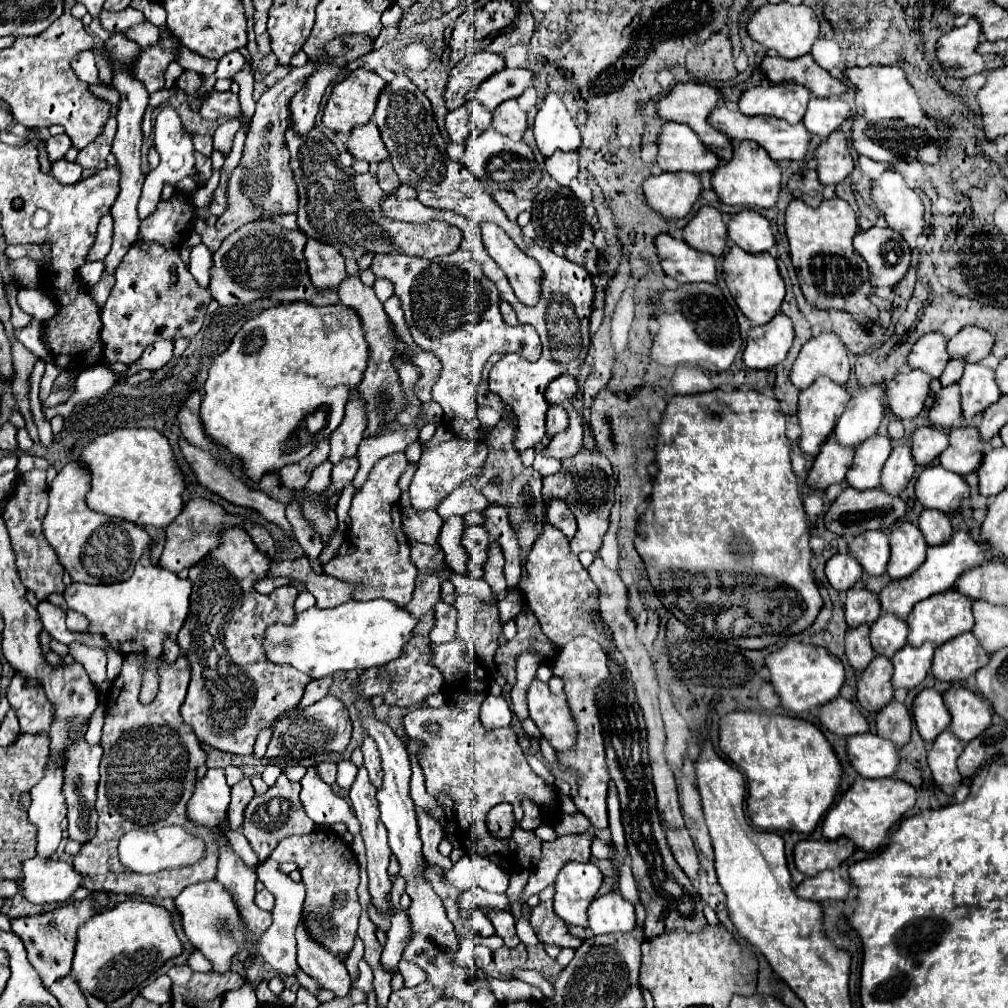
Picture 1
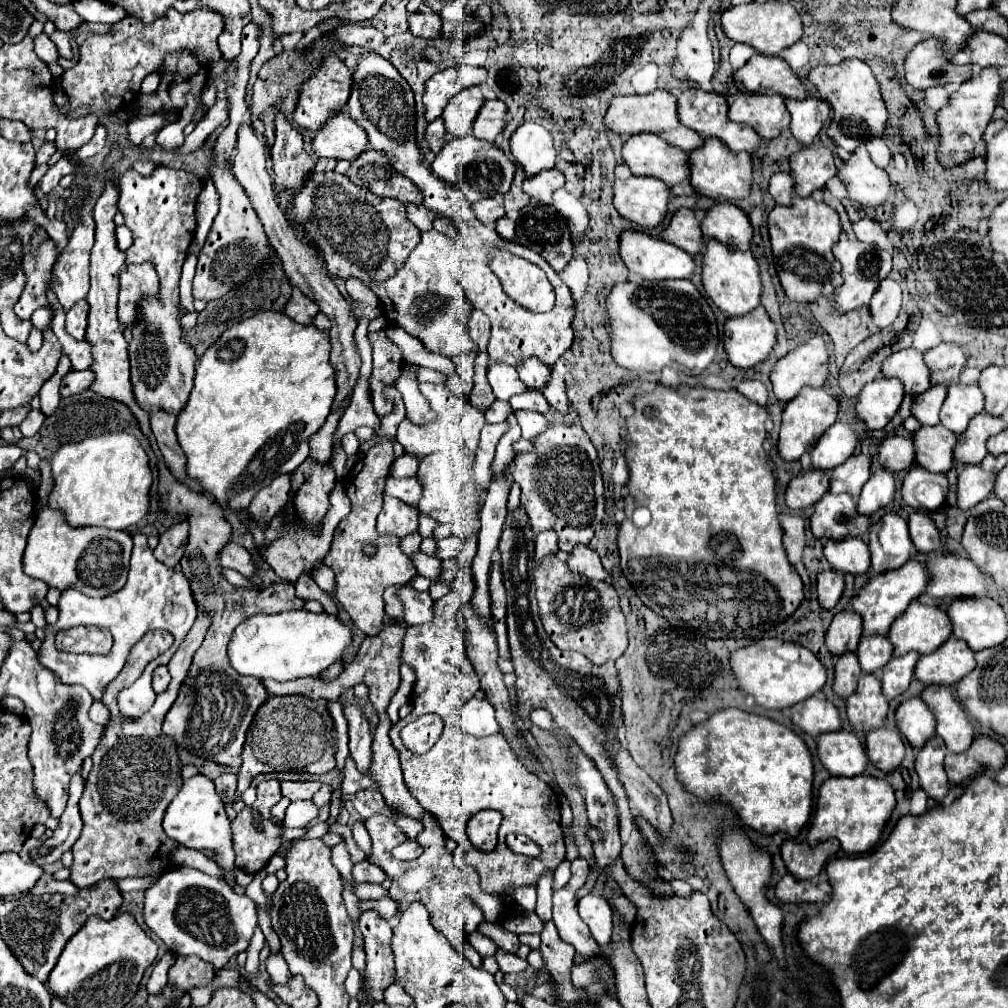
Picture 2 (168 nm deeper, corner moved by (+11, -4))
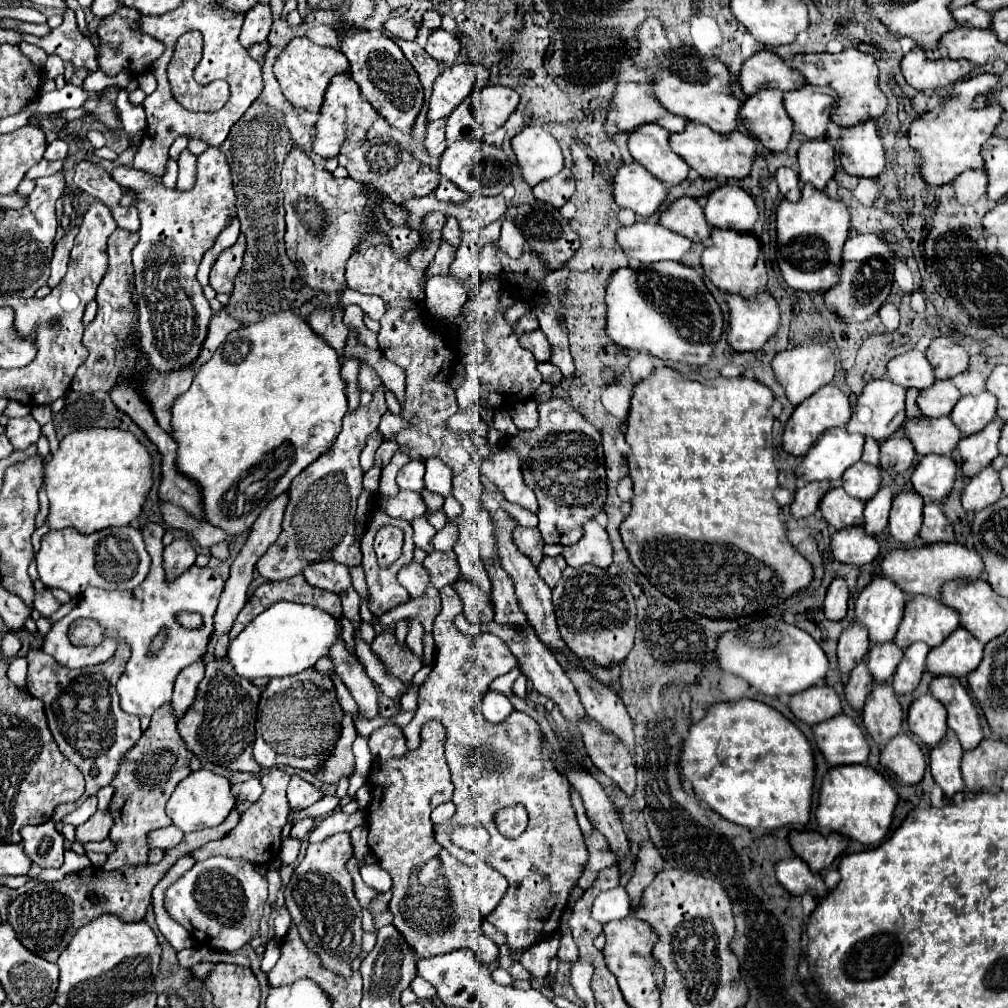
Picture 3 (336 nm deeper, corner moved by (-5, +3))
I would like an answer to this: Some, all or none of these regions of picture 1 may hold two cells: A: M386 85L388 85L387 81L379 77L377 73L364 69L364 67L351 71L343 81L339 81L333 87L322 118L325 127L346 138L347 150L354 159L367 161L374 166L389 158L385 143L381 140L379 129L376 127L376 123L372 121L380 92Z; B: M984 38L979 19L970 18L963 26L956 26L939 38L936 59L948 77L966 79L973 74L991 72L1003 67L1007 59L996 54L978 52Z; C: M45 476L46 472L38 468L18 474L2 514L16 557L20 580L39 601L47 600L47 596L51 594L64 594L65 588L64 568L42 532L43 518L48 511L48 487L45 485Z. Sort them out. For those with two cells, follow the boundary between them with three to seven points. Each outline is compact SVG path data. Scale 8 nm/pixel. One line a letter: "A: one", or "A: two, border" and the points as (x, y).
A: two, border (371, 120), (357, 126), (345, 137)
B: one
C: one

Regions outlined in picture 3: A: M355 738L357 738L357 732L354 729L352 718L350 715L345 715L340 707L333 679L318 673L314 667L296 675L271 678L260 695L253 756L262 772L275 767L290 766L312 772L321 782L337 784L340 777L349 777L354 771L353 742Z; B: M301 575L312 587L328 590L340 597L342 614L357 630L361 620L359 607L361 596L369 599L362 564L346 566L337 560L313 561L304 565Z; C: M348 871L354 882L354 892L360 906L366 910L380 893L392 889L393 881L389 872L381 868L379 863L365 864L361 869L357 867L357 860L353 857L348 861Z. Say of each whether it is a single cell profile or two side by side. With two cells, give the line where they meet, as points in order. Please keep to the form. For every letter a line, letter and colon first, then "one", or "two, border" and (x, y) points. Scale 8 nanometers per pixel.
A: two, border (344, 714), (334, 750), (323, 766), (314, 774)
B: two, border (349, 567), (348, 572), (351, 586), (360, 596)
C: two, border (359, 869), (361, 879), (368, 886), (380, 892)

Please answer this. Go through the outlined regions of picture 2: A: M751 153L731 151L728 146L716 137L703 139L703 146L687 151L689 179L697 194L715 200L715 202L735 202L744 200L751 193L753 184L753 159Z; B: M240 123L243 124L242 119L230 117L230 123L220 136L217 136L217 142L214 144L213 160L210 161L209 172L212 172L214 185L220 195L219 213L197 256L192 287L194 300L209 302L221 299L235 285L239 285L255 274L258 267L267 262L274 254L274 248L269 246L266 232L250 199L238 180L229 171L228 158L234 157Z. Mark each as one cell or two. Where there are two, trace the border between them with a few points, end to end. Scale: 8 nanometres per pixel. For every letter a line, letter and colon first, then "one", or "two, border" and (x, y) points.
A: one
B: one

